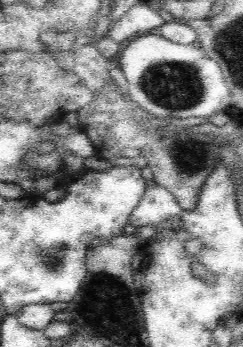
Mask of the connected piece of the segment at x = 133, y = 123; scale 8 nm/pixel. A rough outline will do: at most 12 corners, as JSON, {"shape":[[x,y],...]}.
{"shape":[[112,77],[77,112],[100,159],[144,158],[183,210],[218,137],[151,115]]}

